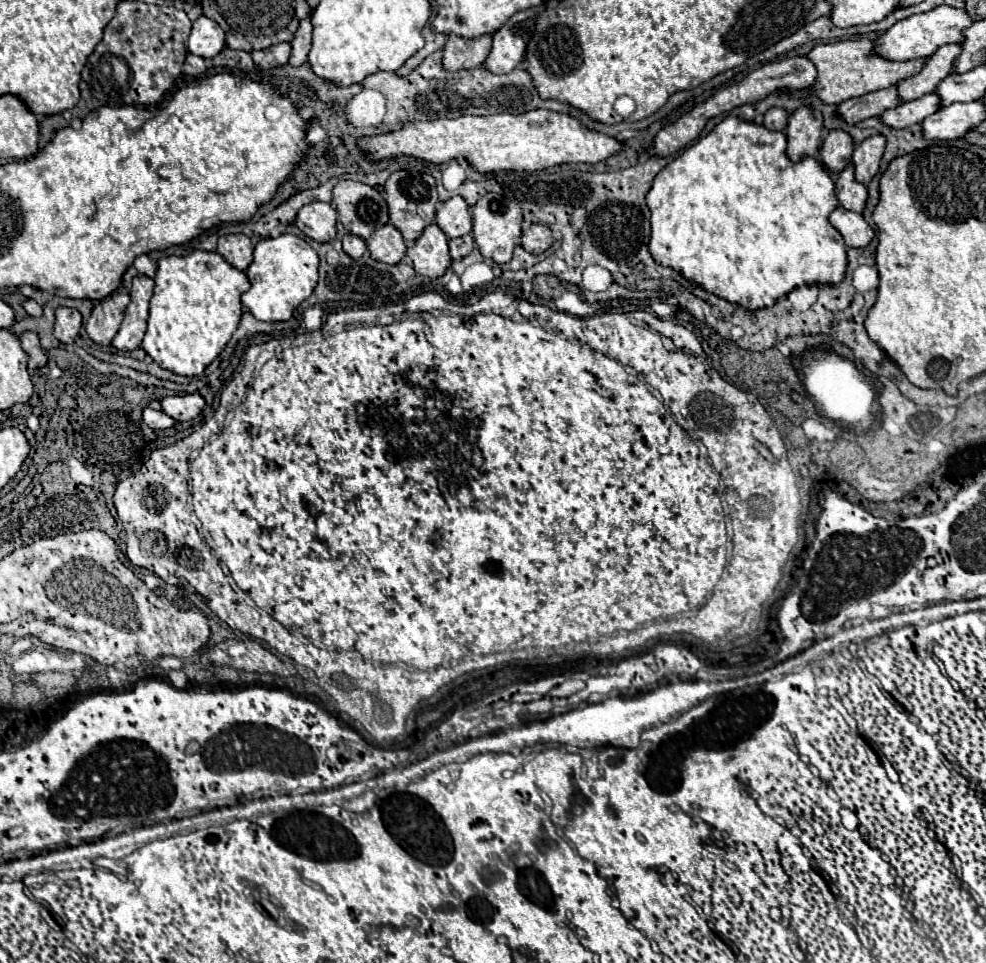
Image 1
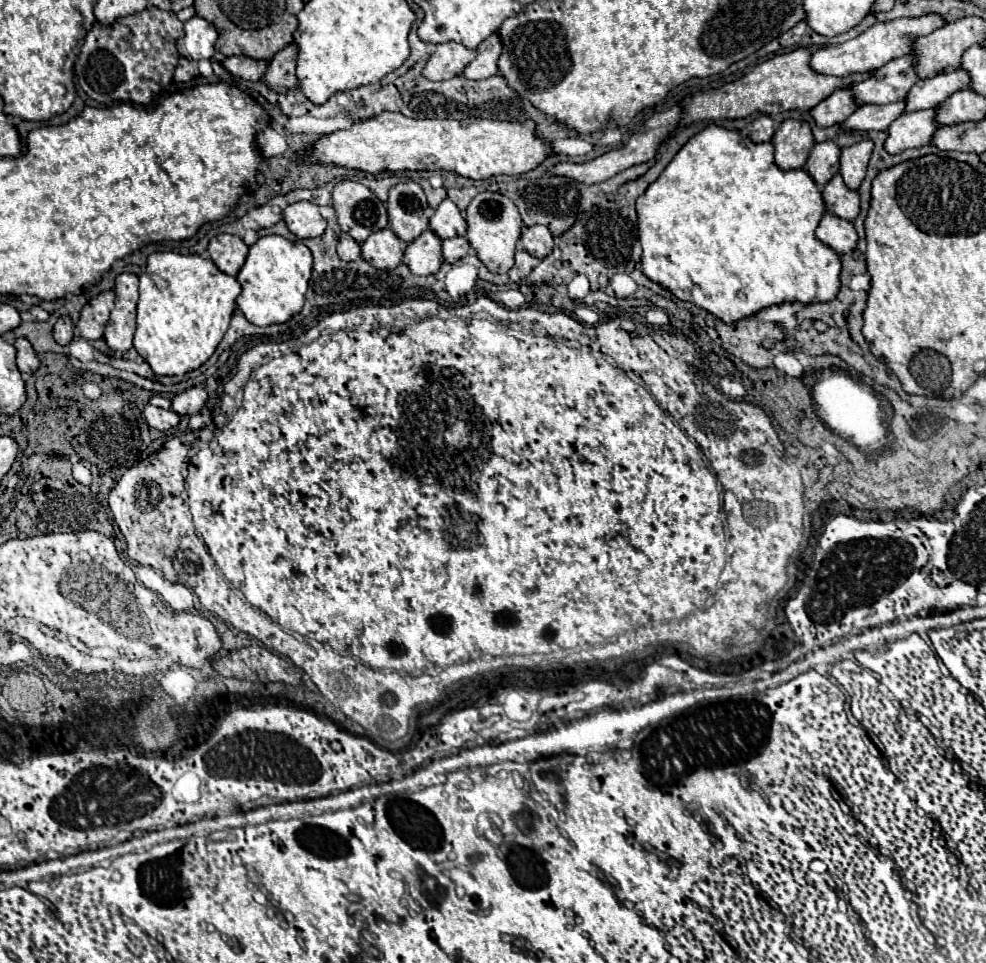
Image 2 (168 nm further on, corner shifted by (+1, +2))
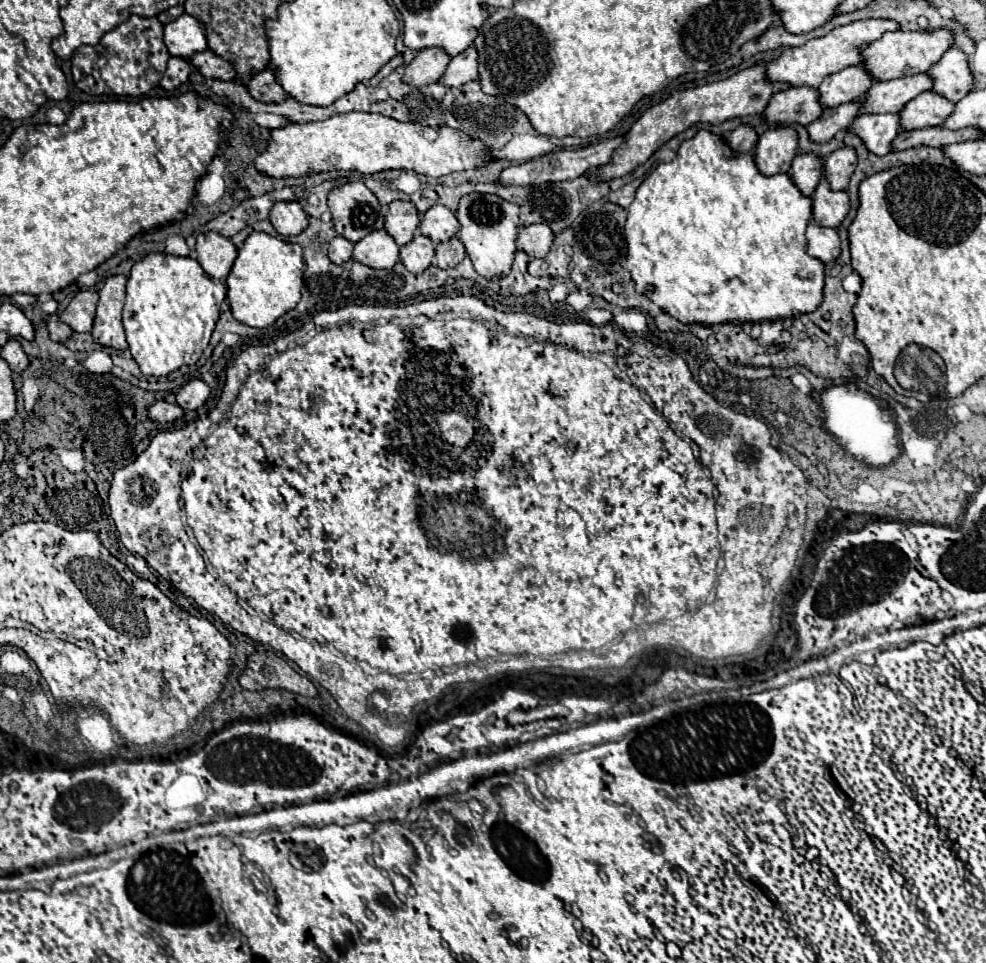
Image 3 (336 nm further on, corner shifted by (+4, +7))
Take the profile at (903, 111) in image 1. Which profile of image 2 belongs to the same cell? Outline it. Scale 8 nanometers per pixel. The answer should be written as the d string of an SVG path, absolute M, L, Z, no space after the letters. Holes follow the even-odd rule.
M904 101L886 105L860 105L846 121L840 123L844 131L886 131L888 125L904 113Z

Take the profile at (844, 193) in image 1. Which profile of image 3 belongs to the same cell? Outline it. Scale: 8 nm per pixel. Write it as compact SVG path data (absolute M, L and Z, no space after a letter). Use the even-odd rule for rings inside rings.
M823 178L815 190L813 198L813 220L817 224L825 224L825 226L839 226L847 212L849 212L849 194L843 192L833 192L831 184Z

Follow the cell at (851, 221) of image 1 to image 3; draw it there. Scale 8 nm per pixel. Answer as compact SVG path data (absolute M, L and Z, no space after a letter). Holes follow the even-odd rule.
M811 222L807 226L807 240L809 240L809 254L817 256L825 264L841 254L841 240L837 228L819 226L817 222Z

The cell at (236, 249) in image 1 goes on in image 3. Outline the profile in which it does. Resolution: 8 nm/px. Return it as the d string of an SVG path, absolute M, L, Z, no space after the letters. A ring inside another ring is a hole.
M205 232L197 236L197 260L203 270L219 280L225 280L237 258L237 248L231 238L219 232Z

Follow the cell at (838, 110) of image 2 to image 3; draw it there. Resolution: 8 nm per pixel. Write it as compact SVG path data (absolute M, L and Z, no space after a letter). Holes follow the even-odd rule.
M797 86L773 96L763 116L769 124L811 124L823 114L819 90L813 86Z

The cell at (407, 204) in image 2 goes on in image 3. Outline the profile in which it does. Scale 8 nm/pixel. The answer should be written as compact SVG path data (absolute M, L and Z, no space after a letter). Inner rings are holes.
M395 200L389 204L389 210L385 214L385 230L395 238L399 246L405 246L413 238L419 222L421 218L415 204L403 200Z

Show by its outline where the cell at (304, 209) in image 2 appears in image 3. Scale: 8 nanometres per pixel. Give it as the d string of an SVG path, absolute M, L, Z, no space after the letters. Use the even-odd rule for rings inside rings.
M297 200L277 202L269 214L269 220L281 236L297 236L309 226L309 216Z

